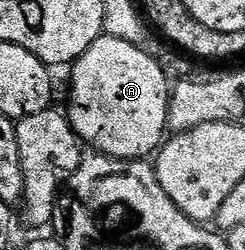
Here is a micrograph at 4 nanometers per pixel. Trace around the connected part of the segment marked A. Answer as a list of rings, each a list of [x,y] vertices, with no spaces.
[[[102,36],[95,40],[95,44],[91,44],[91,48],[87,48],[87,52],[83,52],[81,58],[72,63],[73,87],[69,90],[67,117],[82,143],[98,154],[106,154],[112,158],[145,160],[162,145],[166,137],[171,81],[165,75],[164,68],[147,51],[141,49],[145,48],[138,43]]]

